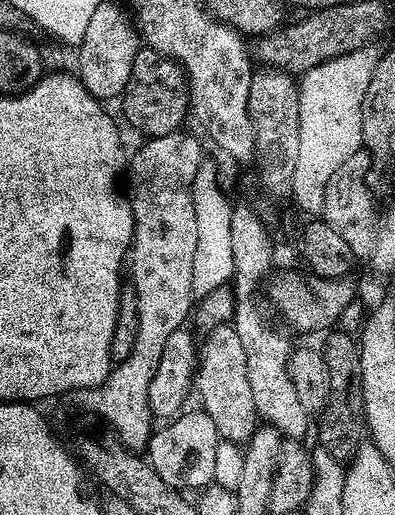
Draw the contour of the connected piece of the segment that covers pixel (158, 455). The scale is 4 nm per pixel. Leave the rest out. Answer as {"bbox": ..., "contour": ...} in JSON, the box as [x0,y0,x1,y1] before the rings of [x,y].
{"bbox":[147,411,221,491],"contour":[[[206,411],[199,413],[184,412],[170,422],[168,429],[154,434],[147,445],[151,448],[152,460],[156,468],[173,482],[176,491],[195,489],[198,485],[212,484],[211,476],[215,473],[215,460],[219,457],[221,436],[215,424],[215,418]]]}

